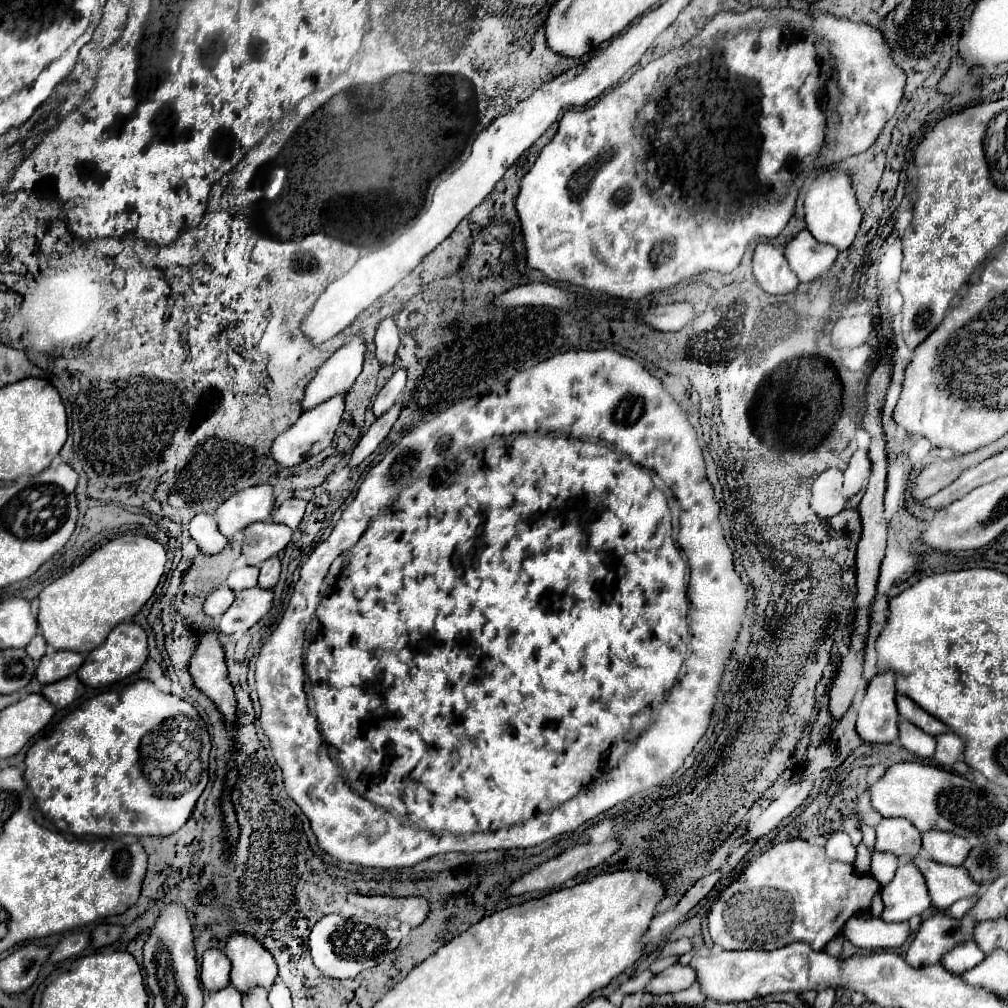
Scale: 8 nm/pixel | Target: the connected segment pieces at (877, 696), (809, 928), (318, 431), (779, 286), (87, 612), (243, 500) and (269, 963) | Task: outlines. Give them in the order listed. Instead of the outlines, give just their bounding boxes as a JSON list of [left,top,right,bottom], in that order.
[[856,672,898,744],[708,840,880,952],[270,394,344,468],[752,242,798,294],[38,534,166,650],[218,484,274,536],[226,934,278,994]]

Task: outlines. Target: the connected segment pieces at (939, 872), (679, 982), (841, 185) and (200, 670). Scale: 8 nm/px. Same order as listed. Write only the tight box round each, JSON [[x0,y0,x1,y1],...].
[[914,856,982,910],[644,966,696,994],[804,168,862,250],[190,632,236,728]]

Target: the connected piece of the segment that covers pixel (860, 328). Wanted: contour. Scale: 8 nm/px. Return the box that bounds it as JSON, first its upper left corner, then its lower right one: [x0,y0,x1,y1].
[832,314,872,350]

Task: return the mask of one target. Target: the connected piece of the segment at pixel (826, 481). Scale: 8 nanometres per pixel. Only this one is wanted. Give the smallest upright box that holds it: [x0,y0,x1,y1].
[810,468,846,518]

